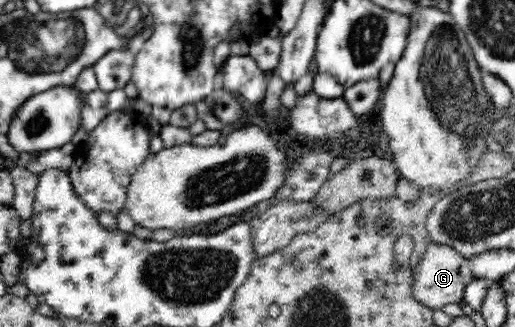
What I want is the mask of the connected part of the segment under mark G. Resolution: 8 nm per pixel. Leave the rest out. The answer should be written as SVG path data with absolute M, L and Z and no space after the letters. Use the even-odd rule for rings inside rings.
M434 242L428 245L418 265L412 267L412 273L414 300L433 310L441 310L448 303L458 304L463 299L463 291L474 279L467 257L448 245Z

